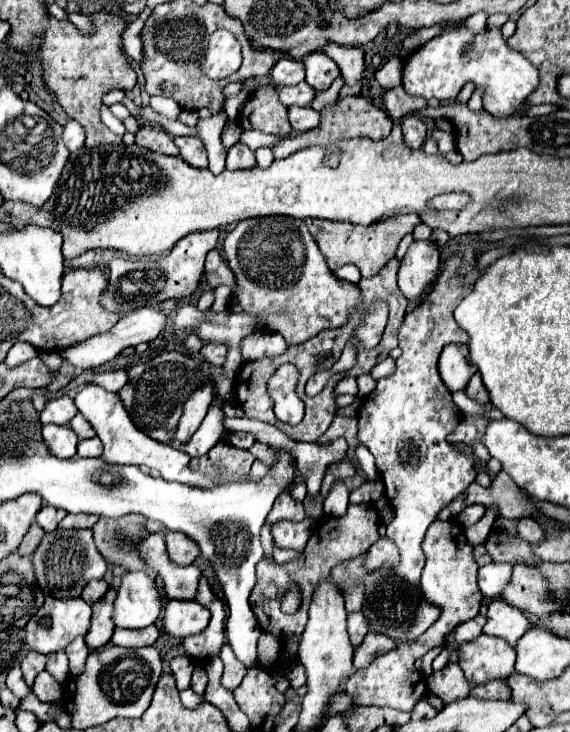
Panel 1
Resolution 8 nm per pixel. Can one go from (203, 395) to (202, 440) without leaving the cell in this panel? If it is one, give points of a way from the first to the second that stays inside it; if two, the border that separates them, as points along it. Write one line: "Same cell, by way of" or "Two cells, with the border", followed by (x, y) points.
Two cells, with the border (175, 437), (182, 443), (187, 443), (191, 440), (193, 434), (197, 432), (199, 426), (203, 423), (215, 395)

